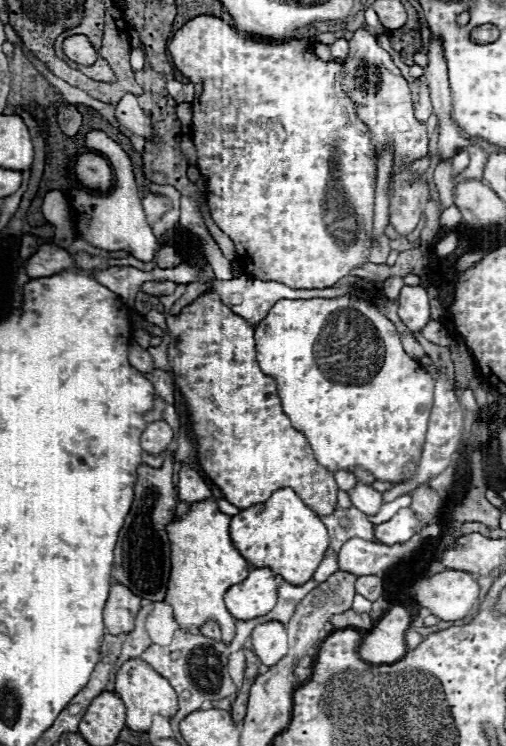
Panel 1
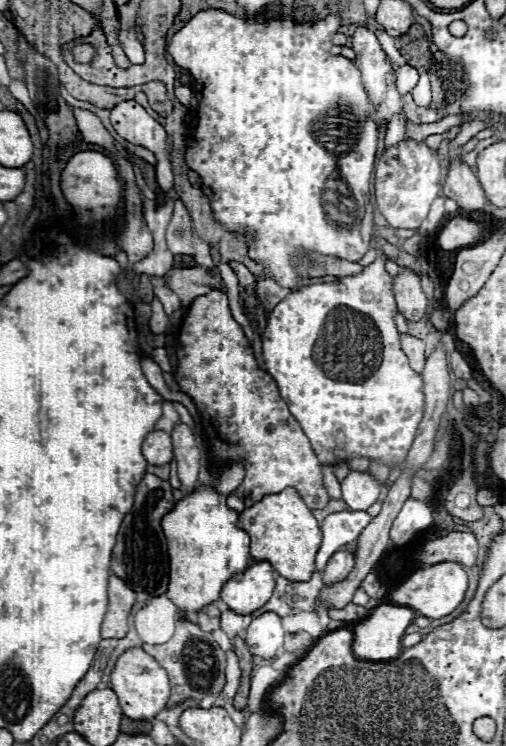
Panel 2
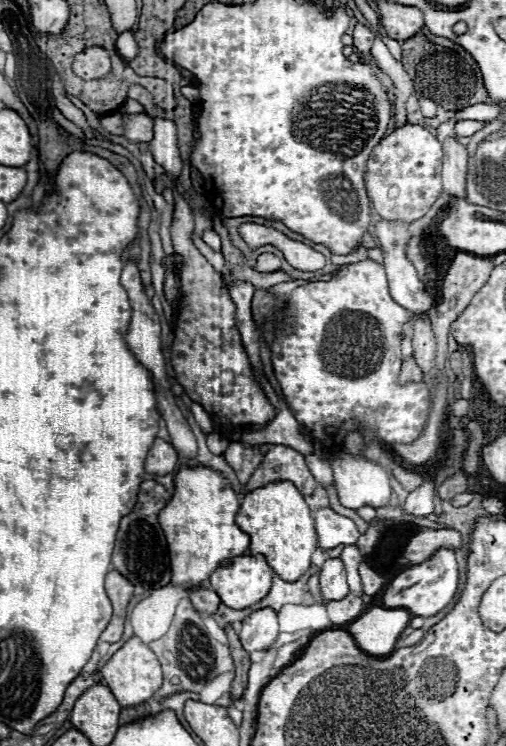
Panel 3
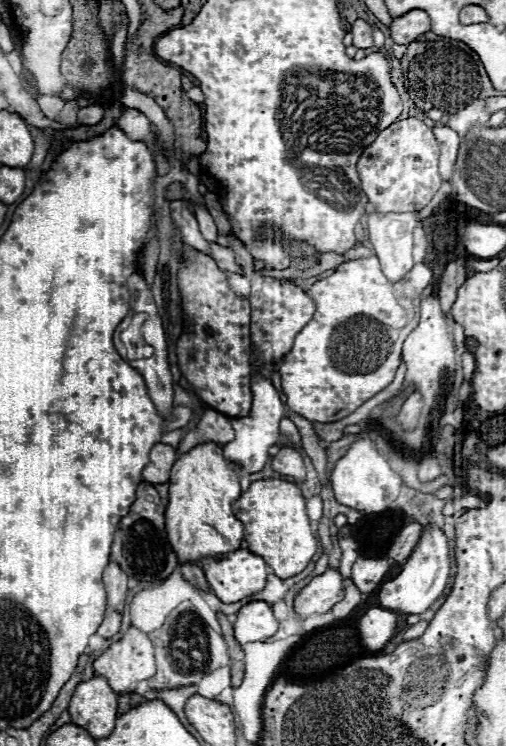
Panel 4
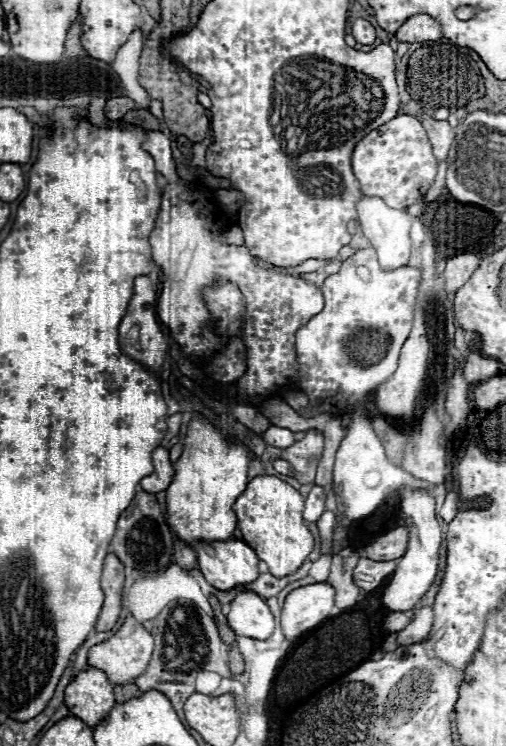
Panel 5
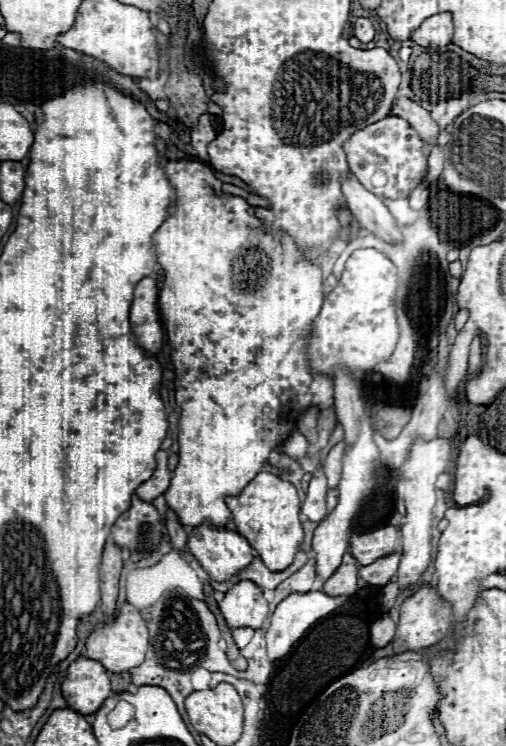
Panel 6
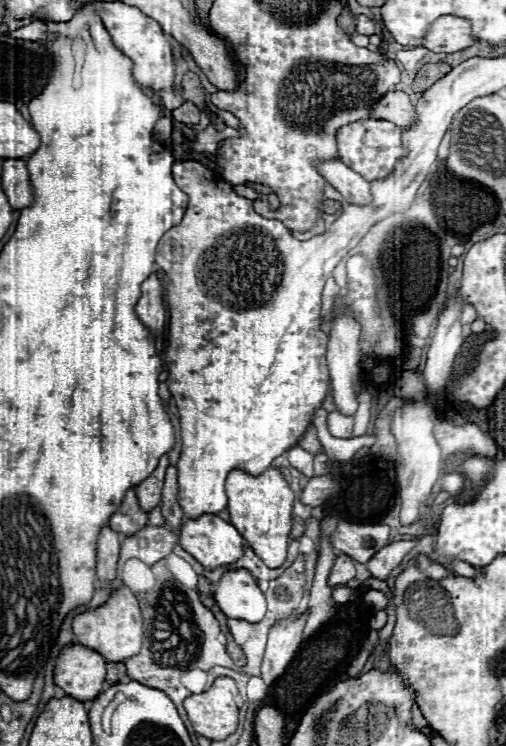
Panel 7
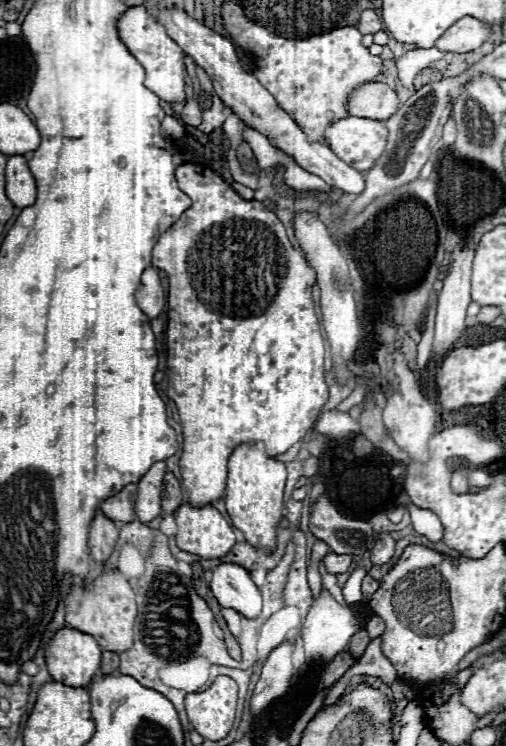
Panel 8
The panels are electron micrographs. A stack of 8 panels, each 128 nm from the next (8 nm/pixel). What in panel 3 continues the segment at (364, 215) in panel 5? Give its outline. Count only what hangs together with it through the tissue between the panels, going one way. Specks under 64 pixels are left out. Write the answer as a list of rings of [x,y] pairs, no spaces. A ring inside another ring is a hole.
[[[382,220],[376,224],[376,236],[378,236],[378,242],[380,242],[380,248],[384,252],[384,268],[386,268],[386,276],[388,276],[388,284],[390,284],[390,294],[392,298],[402,304],[406,310],[414,312],[416,316],[428,312],[432,308],[432,296],[428,292],[428,288],[420,282],[418,274],[416,274],[416,268],[412,266],[412,262],[406,258],[404,254],[404,246],[406,242],[410,240],[410,234],[408,234],[408,224],[404,222],[388,222],[388,220]]]

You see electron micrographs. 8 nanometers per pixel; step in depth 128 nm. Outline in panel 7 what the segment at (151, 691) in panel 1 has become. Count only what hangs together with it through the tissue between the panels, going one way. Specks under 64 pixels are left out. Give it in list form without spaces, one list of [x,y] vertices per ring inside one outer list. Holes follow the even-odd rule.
[[[122,586],[120,590],[110,594],[110,598],[104,606],[76,616],[72,622],[72,630],[80,644],[102,654],[106,662],[126,662],[126,658],[136,656],[142,648],[144,628],[142,628],[142,614],[140,614],[138,600],[130,592],[130,588]]]

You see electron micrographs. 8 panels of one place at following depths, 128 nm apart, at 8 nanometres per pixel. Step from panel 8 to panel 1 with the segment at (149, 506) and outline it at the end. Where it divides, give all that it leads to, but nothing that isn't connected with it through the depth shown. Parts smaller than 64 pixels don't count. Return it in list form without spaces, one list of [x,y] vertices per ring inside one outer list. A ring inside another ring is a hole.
[[[158,420],[158,422],[150,422],[146,426],[146,430],[142,432],[142,450],[146,450],[148,454],[160,454],[166,450],[166,446],[172,442],[172,428],[168,426],[166,420]]]

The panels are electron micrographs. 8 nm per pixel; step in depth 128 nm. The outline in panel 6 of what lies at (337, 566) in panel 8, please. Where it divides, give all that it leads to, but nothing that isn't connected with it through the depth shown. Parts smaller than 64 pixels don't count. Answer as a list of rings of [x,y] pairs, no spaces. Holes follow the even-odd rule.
[[[346,553],[342,559],[342,566],[338,568],[336,574],[340,576],[330,576],[326,582],[324,582],[324,592],[330,594],[330,596],[354,596],[358,586],[356,586],[356,567],[358,567],[357,561],[349,553]]]

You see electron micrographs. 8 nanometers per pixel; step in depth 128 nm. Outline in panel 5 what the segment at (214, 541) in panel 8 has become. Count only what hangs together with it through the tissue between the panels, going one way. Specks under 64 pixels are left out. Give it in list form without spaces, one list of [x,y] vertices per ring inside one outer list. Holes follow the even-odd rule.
[[[242,540],[198,542],[194,546],[204,578],[218,590],[228,592],[258,578],[258,556]]]

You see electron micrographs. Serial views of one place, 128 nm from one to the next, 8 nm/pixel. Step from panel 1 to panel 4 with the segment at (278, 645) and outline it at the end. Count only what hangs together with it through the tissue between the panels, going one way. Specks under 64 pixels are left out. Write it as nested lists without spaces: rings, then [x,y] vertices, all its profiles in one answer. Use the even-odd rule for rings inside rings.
[[[262,600],[242,606],[242,610],[236,616],[238,618],[234,624],[234,632],[236,640],[242,646],[250,642],[264,642],[278,630],[278,620],[272,614],[272,606]]]

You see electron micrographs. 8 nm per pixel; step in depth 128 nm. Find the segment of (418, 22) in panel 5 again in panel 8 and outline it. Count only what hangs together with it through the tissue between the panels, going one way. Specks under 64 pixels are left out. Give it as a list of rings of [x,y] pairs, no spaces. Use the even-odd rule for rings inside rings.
[[[464,16],[462,20],[454,22],[438,40],[436,48],[444,52],[472,52],[480,48],[488,40],[490,28],[482,24],[480,20],[474,20],[472,16]]]

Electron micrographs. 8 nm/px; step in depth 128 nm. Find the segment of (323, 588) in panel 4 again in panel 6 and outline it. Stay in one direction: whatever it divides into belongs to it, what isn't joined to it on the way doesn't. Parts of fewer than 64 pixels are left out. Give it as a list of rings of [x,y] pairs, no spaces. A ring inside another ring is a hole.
[[[312,590],[312,592],[294,592],[288,598],[284,598],[278,606],[276,612],[272,616],[272,624],[270,630],[266,634],[266,642],[268,642],[268,656],[272,660],[280,660],[282,656],[286,656],[292,648],[292,644],[296,644],[304,632],[318,622],[320,618],[328,616],[332,610],[336,610],[338,606],[342,606],[346,602],[346,598],[332,598],[328,594],[324,594],[322,590]]]

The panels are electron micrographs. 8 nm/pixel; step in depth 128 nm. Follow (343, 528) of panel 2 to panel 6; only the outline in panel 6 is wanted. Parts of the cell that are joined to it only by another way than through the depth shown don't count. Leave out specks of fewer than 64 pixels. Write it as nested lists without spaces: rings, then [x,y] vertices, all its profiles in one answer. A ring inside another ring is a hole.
[[[322,466],[314,472],[310,480],[308,496],[302,504],[302,514],[312,522],[320,522],[326,516],[326,476]]]

